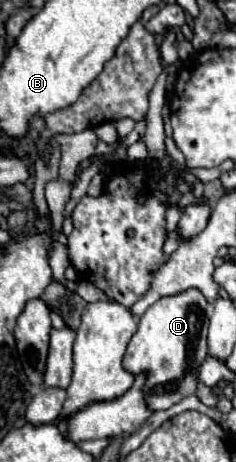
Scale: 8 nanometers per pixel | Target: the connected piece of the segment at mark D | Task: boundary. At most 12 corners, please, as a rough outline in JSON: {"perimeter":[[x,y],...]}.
{"perimeter":[[201,292],[157,300],[141,316],[123,366],[147,376],[145,400],[165,410],[189,394],[207,356]]}

